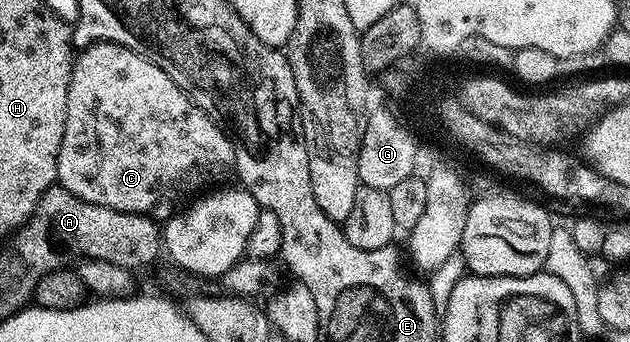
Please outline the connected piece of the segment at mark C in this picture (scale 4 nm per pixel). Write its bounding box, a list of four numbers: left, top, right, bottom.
[57,44,234,222]

